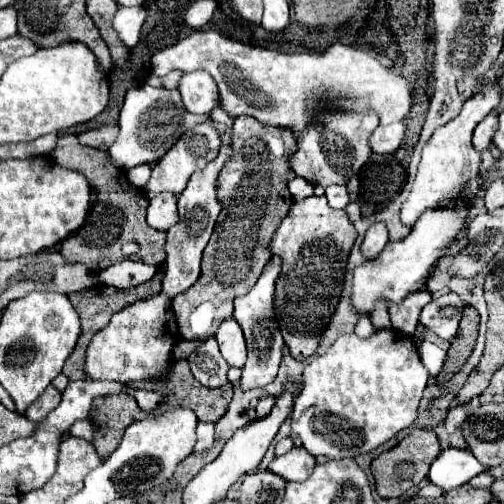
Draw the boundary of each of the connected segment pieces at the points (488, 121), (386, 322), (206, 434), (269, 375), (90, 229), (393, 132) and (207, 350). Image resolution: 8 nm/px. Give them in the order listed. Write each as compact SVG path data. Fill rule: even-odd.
M491 112L489 116L485 116L485 118L477 124L475 134L473 134L473 146L475 146L479 152L483 152L485 148L489 148L491 138L493 138L493 134L495 134L497 126L499 126L497 118L499 118L499 116L497 116L497 112Z
M379 300L377 304L375 304L375 310L369 314L369 318L371 318L371 322L373 322L373 326L375 326L375 330L381 330L381 328L391 328L391 320L389 320L389 312L387 312L387 302L383 302L383 300Z
M199 422L197 424L197 444L195 444L195 452L203 452L209 450L213 446L213 426L211 422Z
M273 258L265 266L257 284L245 296L235 298L233 318L243 328L247 352L249 352L247 362L243 366L243 374L241 374L241 390L255 390L255 388L263 388L263 386L271 384L279 370L279 362L281 362L283 346L285 346L281 332L279 332L279 324L275 320L275 310L273 310L273 290L275 290L275 278L277 278L279 270L281 270L281 262L279 262L279 258Z
M65 134L59 136L59 142L55 146L55 150L51 152L53 160L69 170L77 170L79 174L83 174L89 182L89 186L93 186L95 194L97 194L97 202L93 204L89 216L85 218L83 226L71 234L67 240L61 242L61 254L65 258L65 262L69 264L85 264L89 268L91 274L97 274L117 262L123 260L121 254L121 244L135 240L141 244L139 250L139 262L151 264L151 266L161 266L165 260L165 232L155 230L147 224L145 220L145 210L147 210L147 196L143 194L143 190L137 188L129 188L131 184L127 182L125 170L119 170L117 166L113 166L109 162L109 154L97 148L89 148L79 144L77 136L73 134Z
M401 122L389 126L377 126L377 130L369 138L369 144L377 154L391 154L399 148L403 136L405 136L405 124Z
M207 338L189 358L187 358L195 380L199 380L207 388L221 388L227 384L229 364L221 356L215 338Z

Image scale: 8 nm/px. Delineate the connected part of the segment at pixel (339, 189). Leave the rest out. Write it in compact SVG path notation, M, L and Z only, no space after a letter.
M329 186L325 190L325 196L331 208L345 208L349 204L349 192L345 186Z

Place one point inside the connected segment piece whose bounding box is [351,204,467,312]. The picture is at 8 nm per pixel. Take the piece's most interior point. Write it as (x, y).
(403, 267)

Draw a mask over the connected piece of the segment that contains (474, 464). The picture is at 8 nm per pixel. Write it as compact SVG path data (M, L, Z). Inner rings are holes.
M445 448L439 458L431 464L429 482L443 490L451 490L467 484L473 476L481 472L485 472L485 468L469 450Z

